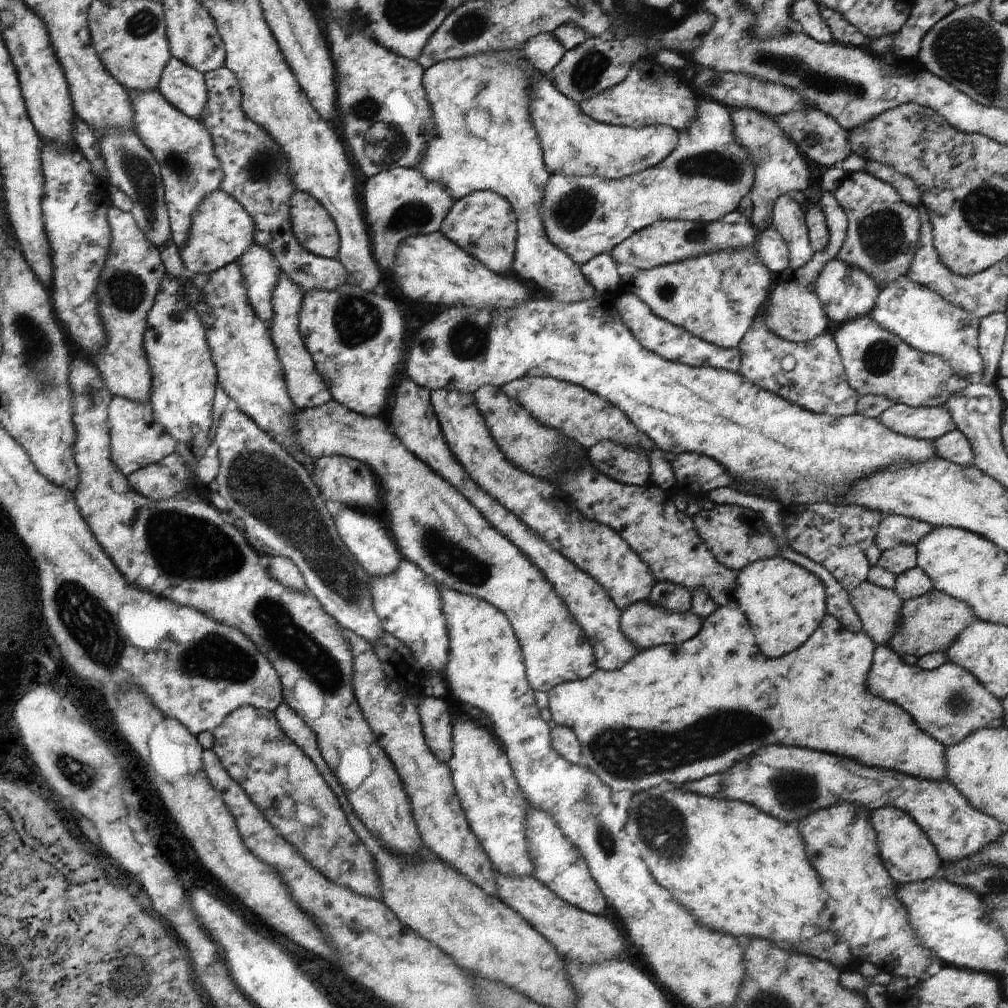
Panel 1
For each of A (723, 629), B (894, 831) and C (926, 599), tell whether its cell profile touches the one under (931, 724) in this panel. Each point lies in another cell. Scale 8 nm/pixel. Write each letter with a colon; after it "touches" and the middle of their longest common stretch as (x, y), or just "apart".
A: touches (896, 704)
B: apart
C: touches (892, 650)

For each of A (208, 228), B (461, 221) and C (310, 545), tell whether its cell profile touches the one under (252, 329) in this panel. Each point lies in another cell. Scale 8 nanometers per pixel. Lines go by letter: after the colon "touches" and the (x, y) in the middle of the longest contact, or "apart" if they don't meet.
A: touches (221, 266)
B: apart
C: touches (272, 439)

